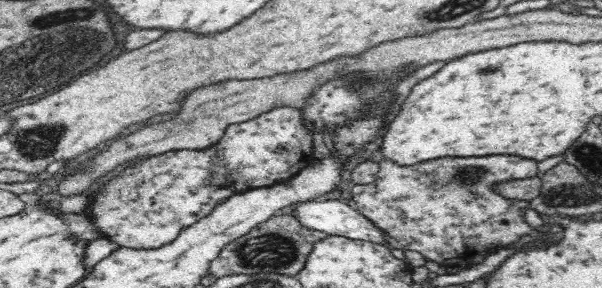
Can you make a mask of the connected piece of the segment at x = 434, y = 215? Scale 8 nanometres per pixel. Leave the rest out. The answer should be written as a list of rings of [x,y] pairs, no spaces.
[[[492,155],[492,157],[442,157],[442,159],[436,159],[436,161],[425,161],[420,162],[419,164],[409,165],[409,166],[399,166],[396,162],[392,160],[383,159],[379,162],[379,174],[377,175],[376,181],[373,181],[369,184],[356,184],[351,188],[351,194],[356,206],[356,209],[368,217],[372,221],[373,225],[376,225],[376,228],[380,229],[381,232],[387,234],[388,238],[393,245],[398,246],[405,250],[416,251],[426,258],[428,261],[436,262],[442,267],[453,267],[458,265],[458,263],[465,260],[465,256],[469,255],[480,255],[486,257],[489,254],[497,251],[498,248],[506,248],[507,246],[516,243],[522,239],[522,237],[527,236],[533,237],[538,241],[546,241],[546,239],[558,239],[556,235],[552,233],[540,233],[538,230],[532,230],[532,227],[528,227],[522,214],[525,209],[527,209],[527,203],[522,200],[509,200],[508,197],[501,196],[500,193],[492,191],[492,185],[500,183],[500,181],[510,181],[510,180],[523,180],[526,178],[533,178],[540,176],[540,173],[536,168],[536,161],[528,161],[524,157],[508,157],[508,155]]]

